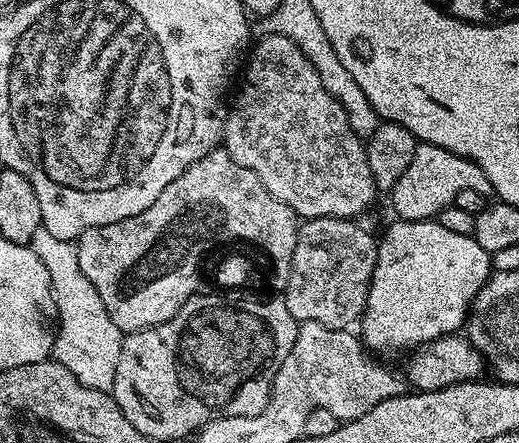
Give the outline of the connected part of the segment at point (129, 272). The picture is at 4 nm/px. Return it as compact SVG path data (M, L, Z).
M216 149L201 157L201 161L189 165L189 169L185 169L177 181L172 181L149 209L137 213L137 217L125 217L125 221L113 221L113 225L85 229L77 240L77 261L81 261L81 273L89 277L89 285L97 289L97 297L101 297L109 317L113 317L113 325L124 333L144 331L172 319L185 301L200 290L199 262L205 259L203 247L207 247L215 235L247 235L247 239L259 239L259 243L275 255L275 263L279 263L279 279L275 279L270 290L275 293L286 291L299 225L295 211L289 209L285 201L277 201L277 197L261 185L257 173L245 169L245 165L237 165L227 150Z

